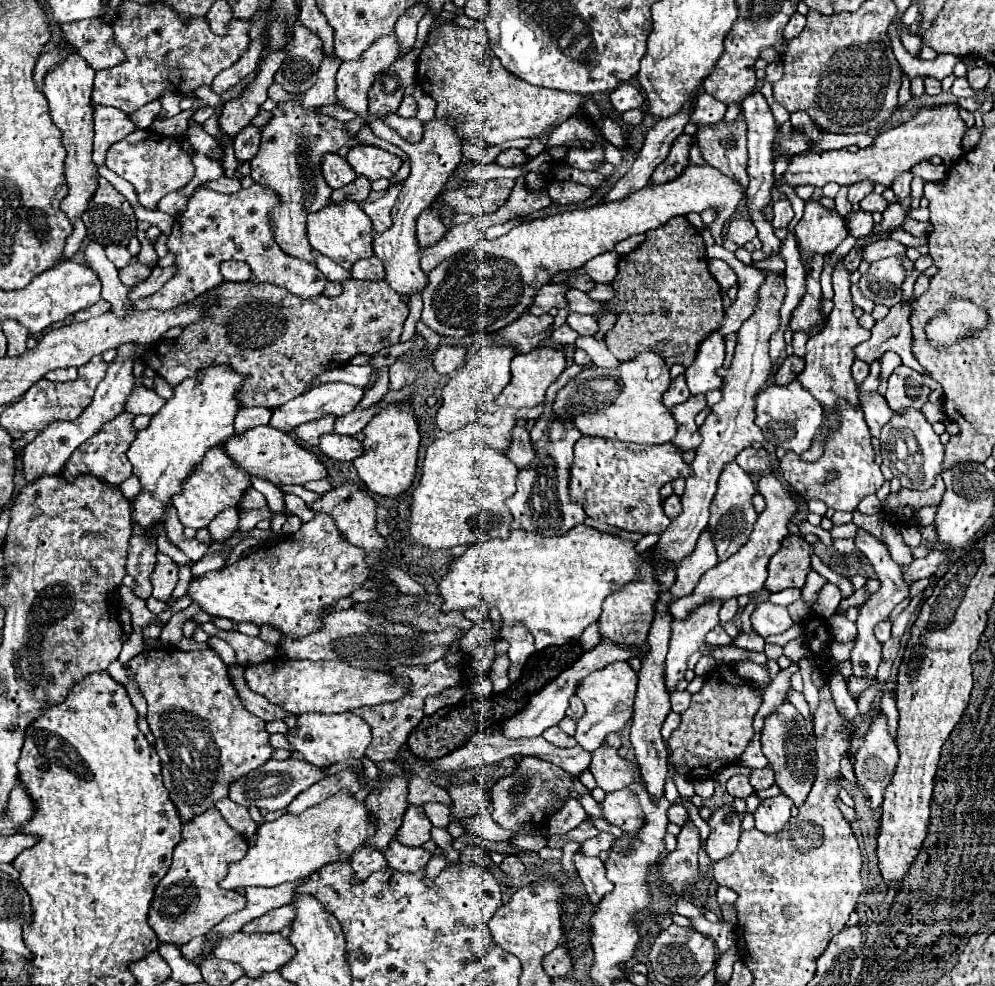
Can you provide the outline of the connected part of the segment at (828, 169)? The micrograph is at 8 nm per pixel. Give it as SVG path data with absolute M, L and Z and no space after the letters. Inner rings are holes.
M942 105L934 109L920 109L916 117L912 117L908 123L902 123L898 127L890 127L884 133L880 133L870 147L858 149L856 153L848 149L836 149L836 151L806 151L802 155L792 155L788 159L788 169L782 175L780 183L790 185L792 189L800 185L814 185L824 187L830 181L836 181L838 185L854 185L858 181L872 181L880 183L884 187L890 187L890 183L910 171L916 163L928 161L930 157L938 155L946 167L952 167L956 159L962 157L960 141L966 133L966 123L958 115L958 105Z

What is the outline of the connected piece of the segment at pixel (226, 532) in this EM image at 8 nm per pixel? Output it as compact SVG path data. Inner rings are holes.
M226 507L208 525L208 531L212 533L214 541L230 539L236 533L236 529L238 529L238 511L236 511L236 507Z

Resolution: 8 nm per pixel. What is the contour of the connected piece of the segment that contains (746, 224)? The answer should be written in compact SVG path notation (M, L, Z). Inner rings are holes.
M734 219L734 221L730 221L726 235L736 245L744 245L756 237L756 227L750 219Z

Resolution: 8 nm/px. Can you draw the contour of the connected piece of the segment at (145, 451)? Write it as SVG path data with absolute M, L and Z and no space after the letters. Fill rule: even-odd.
M224 363L200 369L198 375L188 377L174 387L174 395L156 415L152 415L150 425L144 431L138 431L128 449L128 459L144 489L134 499L134 519L146 527L150 535L154 535L150 529L152 523L164 521L164 505L180 491L182 481L192 473L194 465L200 463L202 455L234 435L234 417L242 409L238 391L242 389L244 379L246 375Z

